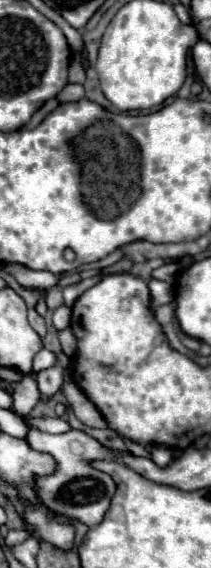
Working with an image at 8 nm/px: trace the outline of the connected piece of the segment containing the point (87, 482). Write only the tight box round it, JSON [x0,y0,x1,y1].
[26,428,126,526]

